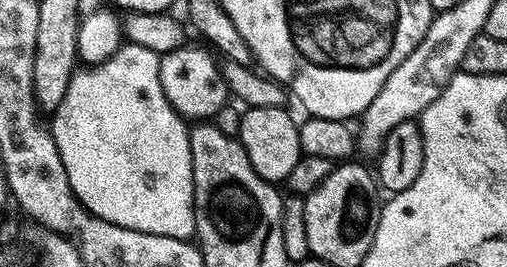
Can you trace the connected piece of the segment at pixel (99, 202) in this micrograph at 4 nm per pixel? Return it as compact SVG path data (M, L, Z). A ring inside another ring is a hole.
M133 44L119 45L110 58L79 69L73 80L68 84L68 92L58 110L53 111L54 123L48 129L54 135L54 143L60 152L60 160L64 160L64 172L68 172L68 180L72 184L72 192L96 216L116 224L120 228L132 228L140 232L148 232L156 236L172 236L173 238L189 239L195 233L193 206L193 168L192 152L190 151L190 130L181 114L177 114L170 101L164 96L164 88L158 75L159 54L148 48L140 48Z

